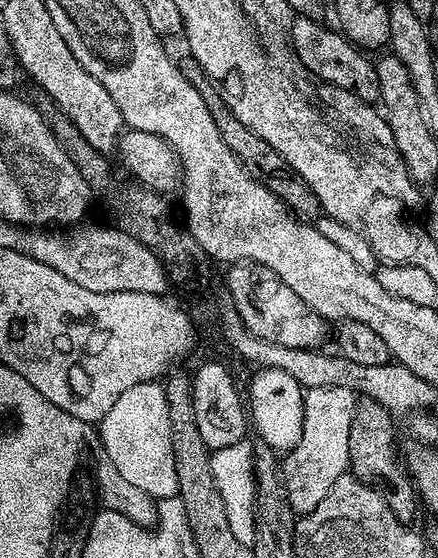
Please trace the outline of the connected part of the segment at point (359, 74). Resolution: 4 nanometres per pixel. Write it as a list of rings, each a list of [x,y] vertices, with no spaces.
[[[299,16],[291,21],[288,41],[299,64],[306,69],[307,74],[317,78],[319,82],[327,82],[336,88],[344,88],[355,94],[361,102],[377,103],[380,95],[378,77],[374,71],[375,63],[369,62],[366,59],[369,57],[355,46],[345,34],[337,29],[334,29],[335,31],[329,30],[324,25],[321,21]]]

